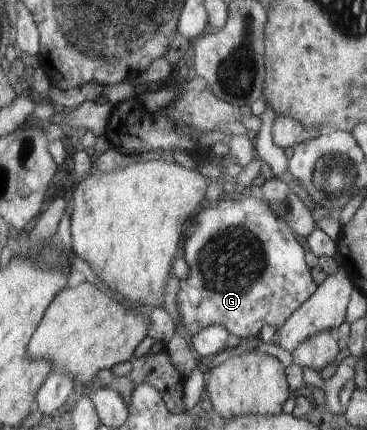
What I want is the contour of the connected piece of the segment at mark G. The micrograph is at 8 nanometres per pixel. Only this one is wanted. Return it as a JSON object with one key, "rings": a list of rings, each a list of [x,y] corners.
{"rings":[[[239,193],[235,197],[224,197],[215,206],[201,209],[193,218],[184,245],[189,273],[186,279],[177,280],[180,288],[177,292],[177,314],[190,339],[204,328],[218,324],[236,337],[258,336],[264,325],[282,328],[288,319],[316,291],[310,269],[304,261],[304,247],[298,243],[296,233],[274,211],[270,205],[260,199],[248,197],[242,199]]]}

